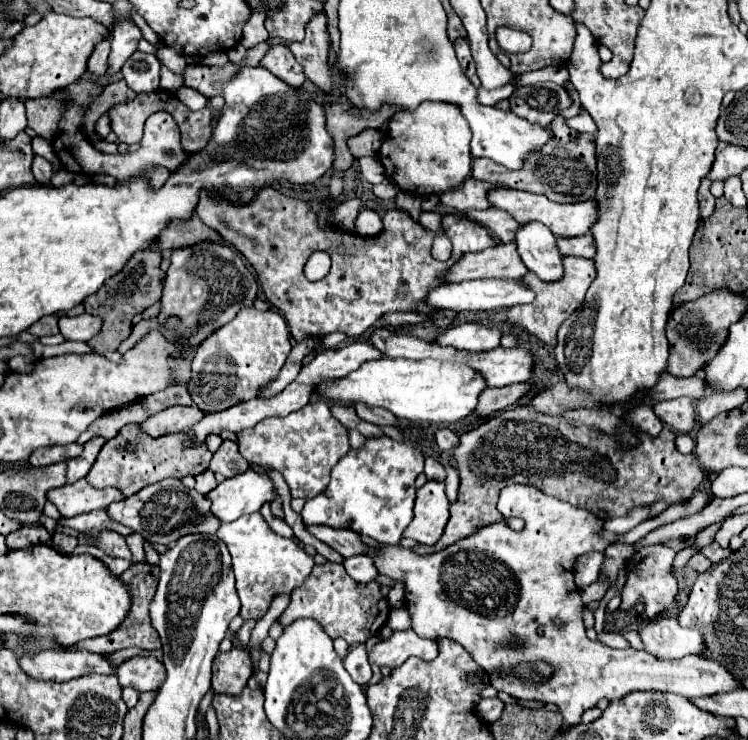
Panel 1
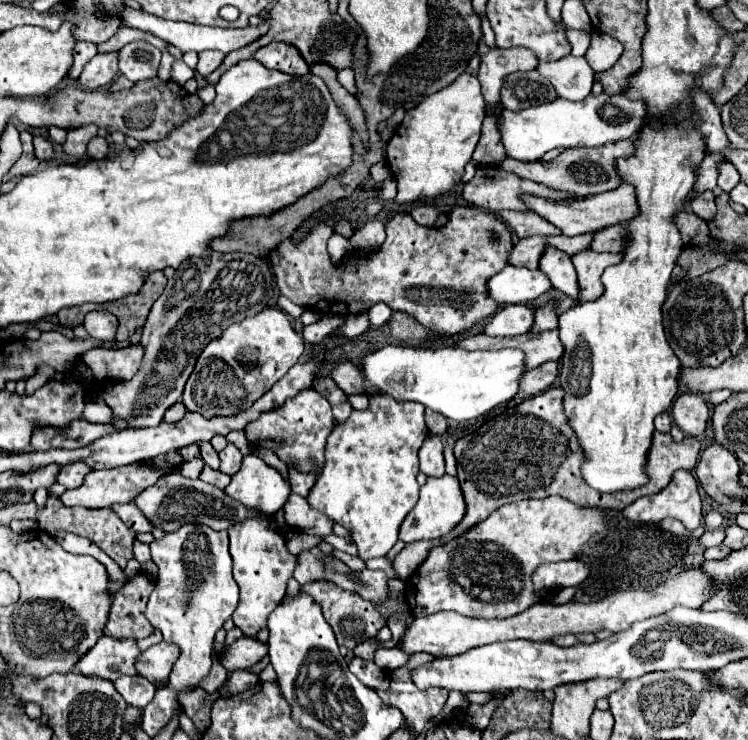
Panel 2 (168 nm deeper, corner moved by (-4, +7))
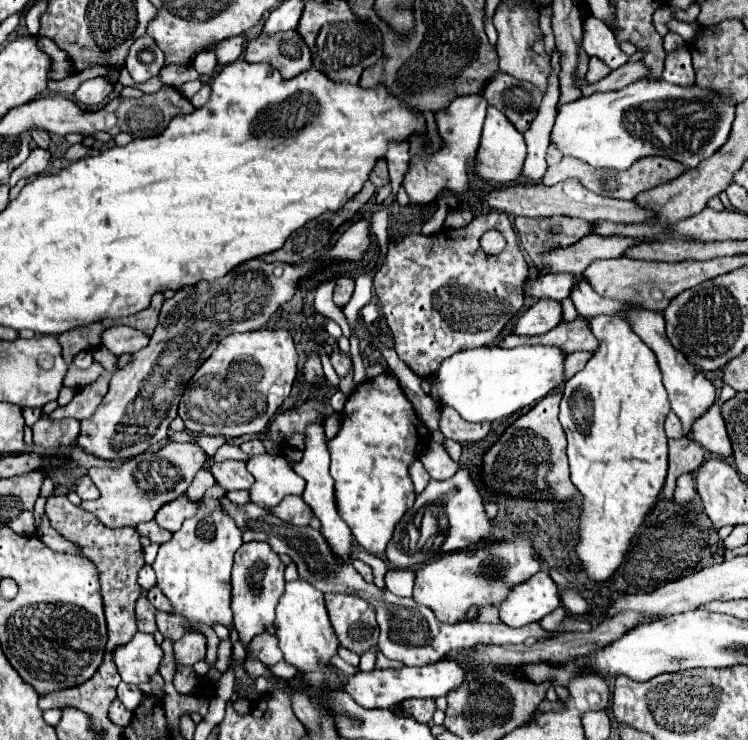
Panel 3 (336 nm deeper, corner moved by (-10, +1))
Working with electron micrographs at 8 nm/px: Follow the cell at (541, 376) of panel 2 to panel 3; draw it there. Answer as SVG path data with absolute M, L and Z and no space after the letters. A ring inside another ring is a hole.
M572 352L572 354L568 354L568 362L566 362L568 378L572 378L576 372L580 372L586 366L588 358L592 358L592 352Z

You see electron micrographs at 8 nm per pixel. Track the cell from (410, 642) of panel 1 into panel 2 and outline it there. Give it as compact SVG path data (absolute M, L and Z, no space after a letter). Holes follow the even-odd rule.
M688 570L678 574L676 578L670 578L666 584L660 584L654 590L624 590L614 592L602 600L582 604L582 602L568 602L568 604L546 604L538 602L530 606L528 610L504 618L504 620L480 620L480 618L466 618L456 612L436 612L424 618L414 618L412 624L406 628L404 636L398 642L398 648L406 654L414 652L428 652L436 658L448 658L456 654L464 654L472 648L494 644L494 642L506 642L506 640L534 640L534 642L550 642L556 636L564 634L584 634L584 632L598 632L598 630L610 630L610 632L622 632L628 630L634 622L646 620L650 616L664 614L672 610L674 606L686 606L686 608L700 608L700 604L712 594L712 582L704 576L704 572Z

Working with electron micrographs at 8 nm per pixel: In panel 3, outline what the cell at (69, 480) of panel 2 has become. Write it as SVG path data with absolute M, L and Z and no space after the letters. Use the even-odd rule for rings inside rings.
M84 476L84 478L78 480L78 484L74 486L74 492L76 492L82 500L96 500L96 498L100 496L100 490L94 486L94 482L92 482L88 476Z

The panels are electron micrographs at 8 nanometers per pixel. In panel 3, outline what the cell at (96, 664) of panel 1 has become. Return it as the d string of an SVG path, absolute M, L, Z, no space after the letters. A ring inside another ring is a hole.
M138 632L126 646L116 650L114 662L124 682L142 684L150 682L152 674L158 672L162 656L162 648L156 644L154 636Z

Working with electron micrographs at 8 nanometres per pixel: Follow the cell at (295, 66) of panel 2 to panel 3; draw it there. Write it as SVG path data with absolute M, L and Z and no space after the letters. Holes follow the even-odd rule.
M296 30L278 34L258 34L246 44L246 62L266 62L280 70L284 78L292 78L312 66L312 54Z

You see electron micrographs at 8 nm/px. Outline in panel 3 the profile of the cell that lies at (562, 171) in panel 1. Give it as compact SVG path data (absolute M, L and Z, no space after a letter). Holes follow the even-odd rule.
M564 156L564 158L560 160L560 164L548 166L548 170L546 170L544 178L542 178L542 184L544 184L544 186L554 186L554 184L558 184L558 182L562 182L562 180L578 178L588 190L592 190L592 192L596 192L596 194L600 194L600 196L620 198L620 200L634 200L640 192L650 190L650 188L656 188L656 186L660 186L660 184L666 184L666 182L682 176L684 172L686 172L686 168L684 168L680 162L676 162L676 160L672 160L672 158L660 158L660 156L656 156L656 158L640 158L640 162L636 162L636 164L634 164L630 170L626 170L626 172L616 172L616 170L606 170L606 172L604 172L604 170L596 170L596 168L588 166L586 162L574 158L574 156Z

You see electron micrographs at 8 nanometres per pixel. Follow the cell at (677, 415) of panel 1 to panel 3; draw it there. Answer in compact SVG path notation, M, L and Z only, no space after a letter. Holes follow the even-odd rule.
M714 404L712 410L708 410L708 414L698 418L698 422L692 426L692 438L704 450L708 450L724 460L728 460L732 456L732 444L730 444L726 424L722 420L718 404Z

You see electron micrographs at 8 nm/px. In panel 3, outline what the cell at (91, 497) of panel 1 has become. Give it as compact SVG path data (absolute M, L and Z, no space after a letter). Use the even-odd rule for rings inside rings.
M166 442L156 450L146 450L136 458L130 458L120 468L92 466L88 476L100 490L100 498L92 502L82 502L82 508L96 514L98 520L108 528L130 526L136 528L142 522L154 520L160 506L180 498L190 486L196 472L206 464L206 454L194 444L174 444Z

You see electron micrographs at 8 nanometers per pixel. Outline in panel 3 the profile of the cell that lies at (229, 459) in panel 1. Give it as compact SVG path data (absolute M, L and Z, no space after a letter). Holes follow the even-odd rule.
M224 460L218 464L212 464L212 474L220 486L226 486L226 490L250 490L254 484L252 474L246 470L244 462L238 460Z

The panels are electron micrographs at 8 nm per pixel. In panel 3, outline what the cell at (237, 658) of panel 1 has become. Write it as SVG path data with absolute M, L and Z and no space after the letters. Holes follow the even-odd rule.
M272 632L258 634L252 640L252 654L256 654L256 658L260 658L268 666L274 666L284 658L282 650L278 648L278 638Z

